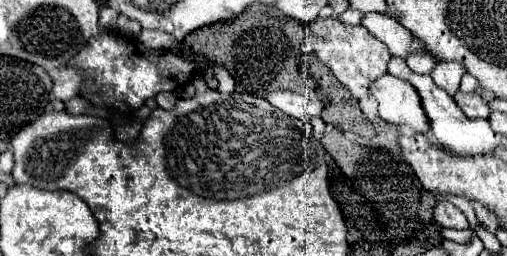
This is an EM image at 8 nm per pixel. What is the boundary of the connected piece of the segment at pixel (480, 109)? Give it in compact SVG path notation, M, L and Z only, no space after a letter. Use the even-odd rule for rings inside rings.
M458 92L458 94L454 96L454 100L456 100L458 108L460 108L470 120L474 120L474 118L488 118L488 114L490 114L488 104L486 104L486 102L482 100L482 96L476 94L476 92L470 92L470 94Z

